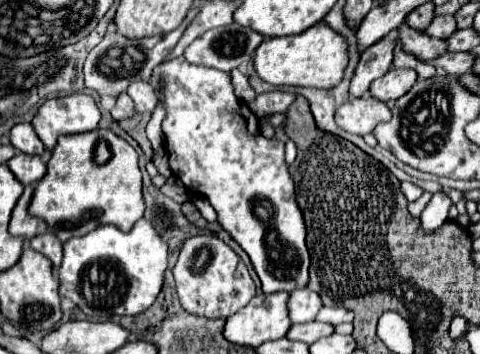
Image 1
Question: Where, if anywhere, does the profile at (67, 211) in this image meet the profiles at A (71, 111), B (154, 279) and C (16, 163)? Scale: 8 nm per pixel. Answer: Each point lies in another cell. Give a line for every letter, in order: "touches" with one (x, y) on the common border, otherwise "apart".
A: touches (71, 134)
B: touches (104, 225)
C: touches (42, 177)

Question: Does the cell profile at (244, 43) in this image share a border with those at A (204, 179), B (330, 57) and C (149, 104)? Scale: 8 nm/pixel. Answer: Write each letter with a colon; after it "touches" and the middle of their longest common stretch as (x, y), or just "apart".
A: touches (204, 65)
B: touches (256, 49)
C: apart

